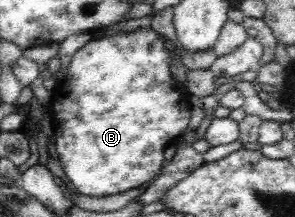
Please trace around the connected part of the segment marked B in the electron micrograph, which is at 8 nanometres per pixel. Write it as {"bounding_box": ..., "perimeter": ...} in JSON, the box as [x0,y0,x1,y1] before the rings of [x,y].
{"bounding_box":[49,27,218,197],"perimeter":[[[151,27],[94,38],[76,51],[68,66],[66,81],[57,83],[49,102],[55,150],[68,187],[75,187],[89,197],[101,197],[125,193],[156,177],[164,163],[164,151],[183,138],[190,120],[190,95],[175,85],[172,62],[178,59],[188,71],[209,70],[218,57],[214,47],[189,51],[177,40],[167,43]]]}

